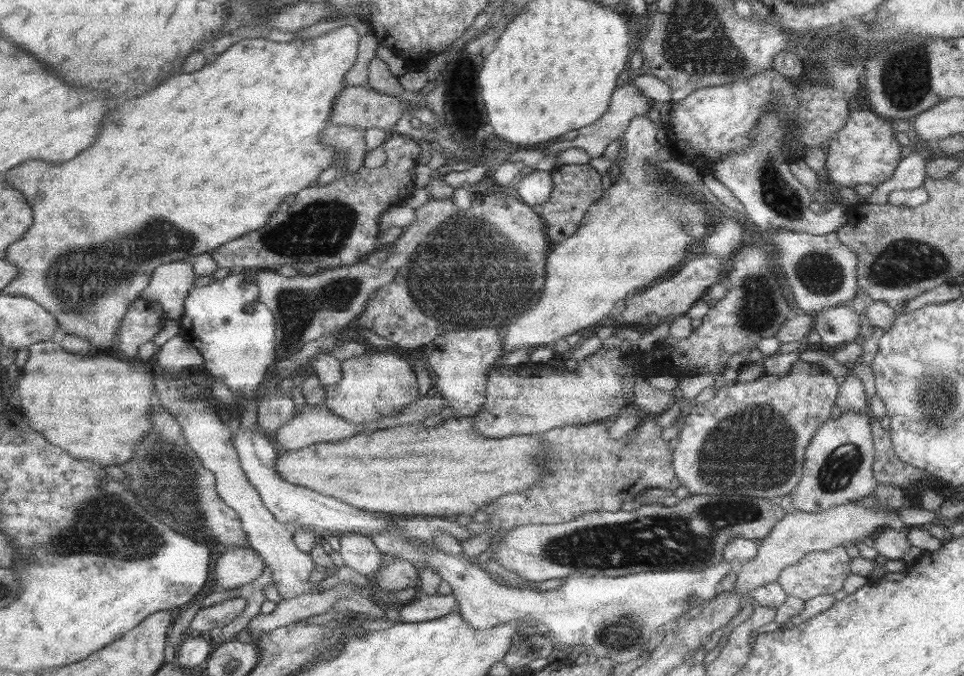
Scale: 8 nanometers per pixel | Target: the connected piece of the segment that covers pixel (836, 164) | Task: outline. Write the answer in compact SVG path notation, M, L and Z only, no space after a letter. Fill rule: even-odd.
M859 104L857 110L849 110L844 128L838 130L830 140L824 173L837 186L852 189L857 184L871 184L877 187L896 171L898 161L903 158L901 150L891 121L880 117L868 106Z

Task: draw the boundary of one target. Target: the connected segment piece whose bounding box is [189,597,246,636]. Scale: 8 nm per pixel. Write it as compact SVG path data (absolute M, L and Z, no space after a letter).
M234 597L212 606L202 607L192 617L189 628L199 635L208 635L215 627L224 628L246 608L246 599Z

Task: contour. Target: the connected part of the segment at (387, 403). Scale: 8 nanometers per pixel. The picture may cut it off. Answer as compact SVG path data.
M371 348L368 352L344 359L341 362L342 377L324 391L324 403L334 414L348 422L364 423L368 429L380 427L379 420L386 415L398 413L402 407L420 397L417 373L412 364L399 358L394 349L378 350Z

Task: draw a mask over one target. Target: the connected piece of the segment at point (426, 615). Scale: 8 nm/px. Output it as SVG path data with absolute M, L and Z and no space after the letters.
M452 594L448 596L421 595L406 602L398 610L398 618L400 618L400 623L419 623L456 612L458 612L458 604Z

